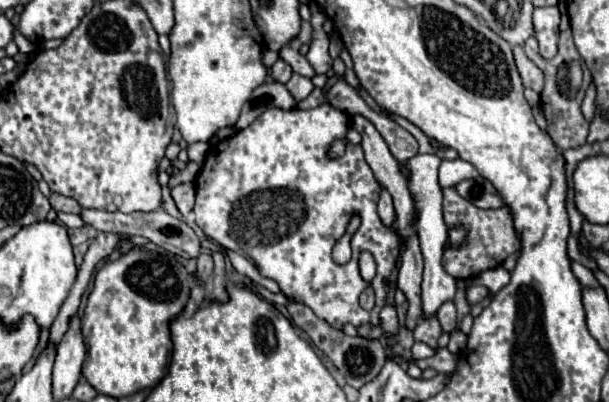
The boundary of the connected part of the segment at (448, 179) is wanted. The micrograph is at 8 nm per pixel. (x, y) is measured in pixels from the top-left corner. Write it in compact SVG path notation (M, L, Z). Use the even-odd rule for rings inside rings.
M460 158L442 160L442 164L440 164L440 186L442 188L456 186L458 182L462 182L466 178L476 178L476 176L478 176L478 170L470 162L464 162Z

